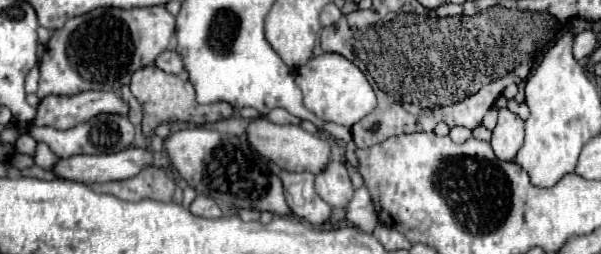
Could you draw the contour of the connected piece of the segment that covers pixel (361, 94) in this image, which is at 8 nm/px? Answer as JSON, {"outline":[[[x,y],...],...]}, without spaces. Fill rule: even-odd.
{"outline":[[[323,53],[309,59],[303,67],[299,67],[295,83],[303,91],[303,105],[311,113],[315,113],[323,121],[333,121],[345,127],[353,127],[377,105],[375,91],[371,89],[365,75],[351,61],[337,53]]]}

